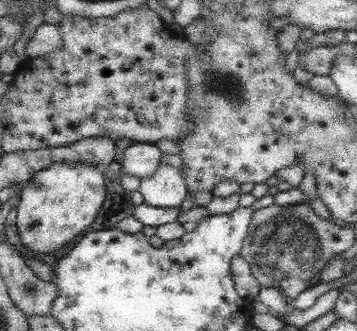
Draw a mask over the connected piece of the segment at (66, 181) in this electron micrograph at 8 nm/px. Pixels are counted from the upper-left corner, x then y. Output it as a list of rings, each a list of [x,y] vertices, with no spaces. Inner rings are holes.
[[[54,163],[50,168],[37,172],[22,187],[16,211],[16,229],[19,239],[21,239],[23,251],[30,256],[40,257],[51,255],[53,251],[65,247],[67,243],[73,241],[73,237],[83,233],[95,221],[106,197],[104,175],[101,175],[99,169],[95,169],[93,165]]]

